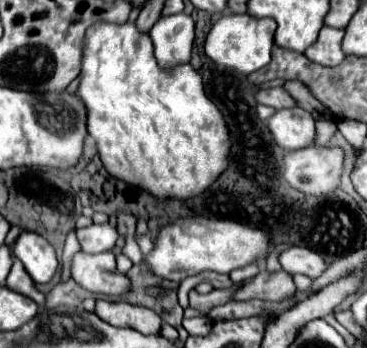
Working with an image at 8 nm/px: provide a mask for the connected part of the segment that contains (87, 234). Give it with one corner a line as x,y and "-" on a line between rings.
111,223
91,225
85,229
77,229
77,239
83,253
103,253
111,251
117,241
117,229

